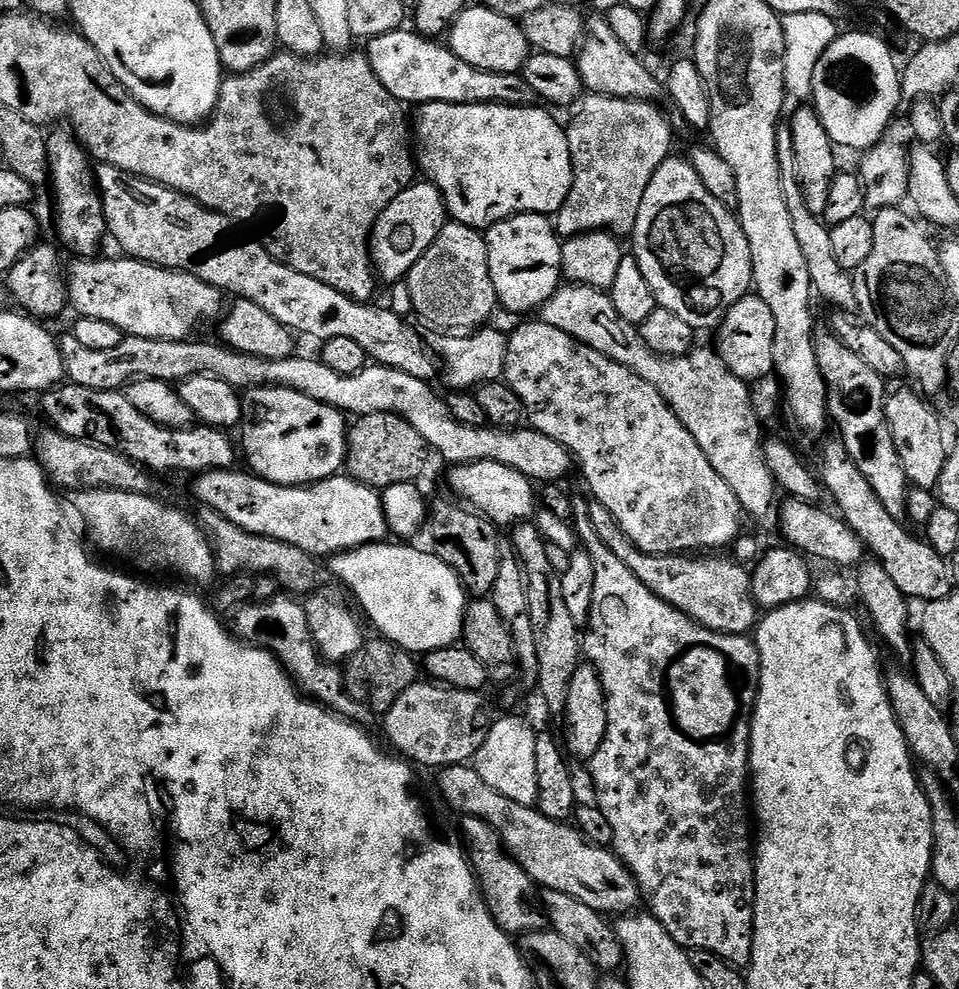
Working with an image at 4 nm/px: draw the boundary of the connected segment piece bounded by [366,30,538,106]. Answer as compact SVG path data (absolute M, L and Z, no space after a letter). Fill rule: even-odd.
M415 30L378 34L378 38L367 41L366 55L374 74L378 74L378 82L382 82L382 86L386 86L386 90L390 90L390 94L394 94L394 98L405 106L419 106L434 102L532 106L538 100L523 75L507 76L497 72L478 70L462 62L462 58L454 55L443 43L422 36Z

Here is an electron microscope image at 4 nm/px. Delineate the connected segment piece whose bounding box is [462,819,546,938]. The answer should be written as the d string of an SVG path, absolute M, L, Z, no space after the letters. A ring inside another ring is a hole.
M469 819L465 824L468 825L464 828L462 840L494 922L498 922L501 930L513 938L541 931L545 927L546 917L538 899L538 886L530 878L530 874L526 874L526 870L522 870L518 862L514 862L500 840L500 833L495 832L489 824L474 819Z

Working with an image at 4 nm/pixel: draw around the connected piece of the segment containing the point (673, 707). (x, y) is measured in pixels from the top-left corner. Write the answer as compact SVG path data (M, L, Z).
M588 504L575 505L574 527L583 551L590 554L594 562L594 602L592 615L588 617L586 631L582 636L582 652L587 663L598 670L606 698L606 738L590 761L592 780L596 783L595 803L606 814L612 831L611 847L620 861L632 871L632 877L640 888L643 903L648 903L647 911L659 922L685 950L709 952L722 958L733 968L747 969L752 962L752 923L754 922L754 832L748 829L750 820L750 769L748 751L752 741L752 711L756 705L756 695L760 689L760 652L756 649L755 639L747 635L731 636L704 628L674 606L662 602L626 566L626 562L614 554L598 533L588 517Z

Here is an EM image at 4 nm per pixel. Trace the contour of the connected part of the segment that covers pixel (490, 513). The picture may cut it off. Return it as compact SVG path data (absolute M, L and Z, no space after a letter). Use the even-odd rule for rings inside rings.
M483 460L473 464L458 464L449 472L452 473L448 476L448 484L457 492L455 495L497 526L523 524L531 521L538 511L538 492L533 481L510 466L502 466L502 462Z

